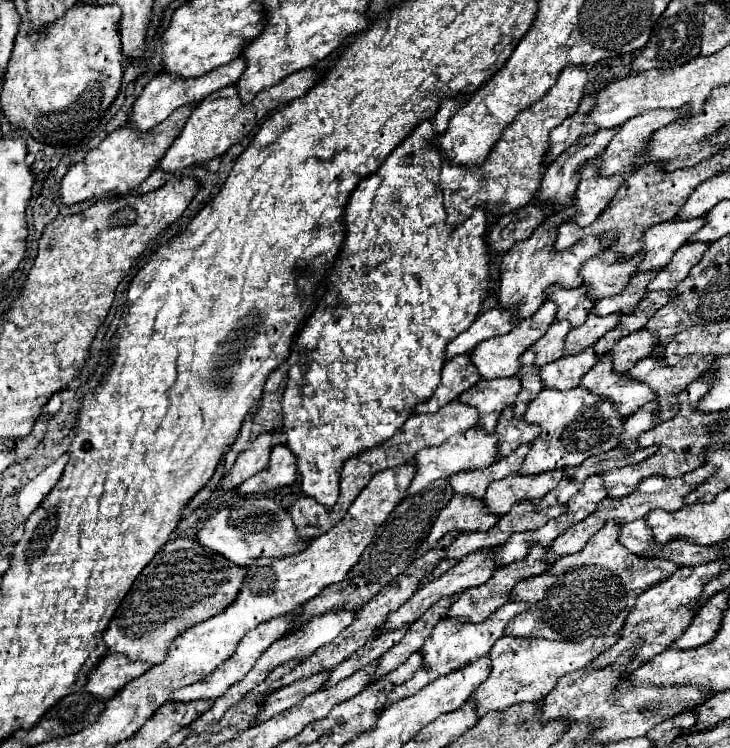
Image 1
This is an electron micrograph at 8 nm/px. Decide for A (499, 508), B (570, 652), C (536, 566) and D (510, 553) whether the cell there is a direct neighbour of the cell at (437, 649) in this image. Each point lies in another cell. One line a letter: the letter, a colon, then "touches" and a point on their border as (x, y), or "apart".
A: apart
B: touches (493, 643)
C: touches (476, 622)
D: apart

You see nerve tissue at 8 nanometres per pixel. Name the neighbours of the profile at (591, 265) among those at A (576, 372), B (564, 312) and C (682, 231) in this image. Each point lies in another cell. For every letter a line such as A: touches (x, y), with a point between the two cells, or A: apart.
A: apart
B: touches (584, 293)
C: touches (638, 262)

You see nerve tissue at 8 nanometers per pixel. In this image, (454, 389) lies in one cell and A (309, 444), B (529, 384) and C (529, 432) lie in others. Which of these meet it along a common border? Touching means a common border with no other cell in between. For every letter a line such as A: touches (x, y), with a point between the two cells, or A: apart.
A: touches (433, 391)
B: apart
C: apart

